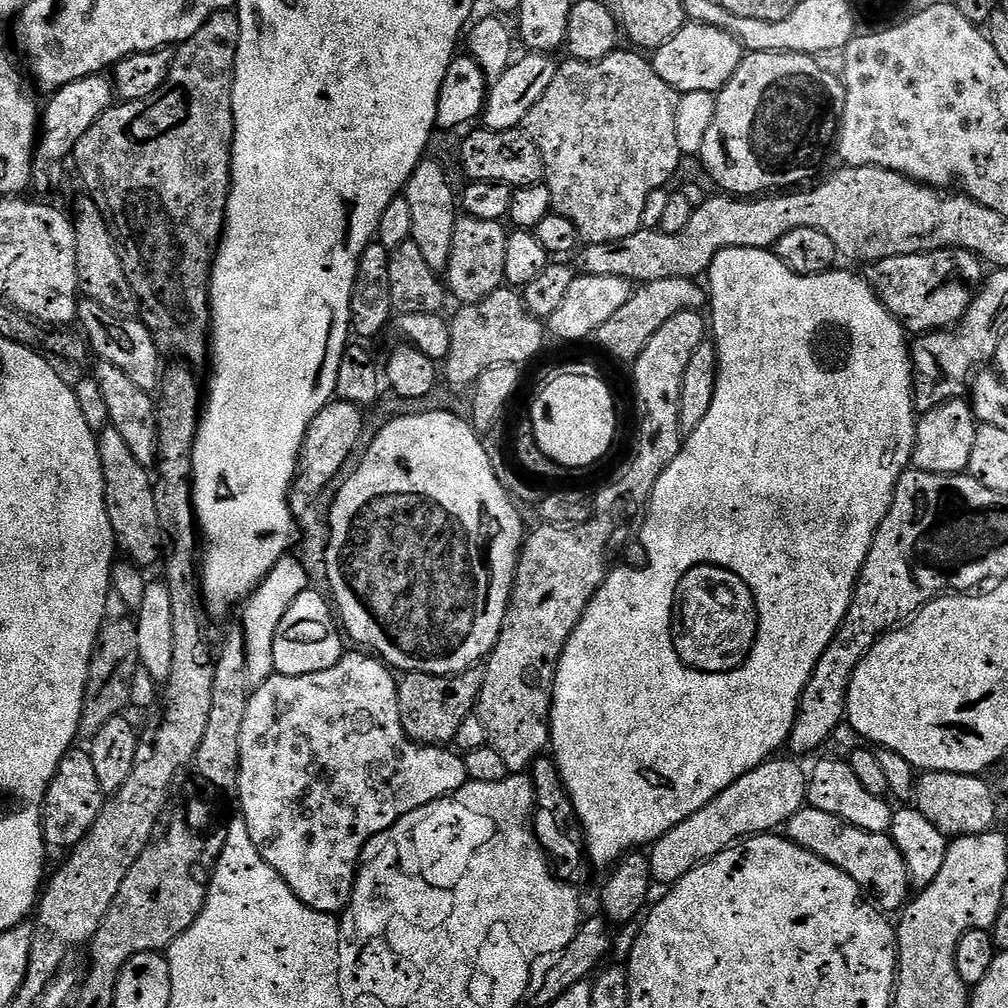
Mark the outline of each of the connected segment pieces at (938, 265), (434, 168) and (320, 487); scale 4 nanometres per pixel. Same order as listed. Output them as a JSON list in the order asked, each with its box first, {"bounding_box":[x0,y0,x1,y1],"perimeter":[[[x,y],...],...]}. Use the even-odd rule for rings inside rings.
[{"bounding_box":[866,248,986,334],"perimeter":[[[939,248],[933,252],[919,252],[918,254],[902,254],[894,258],[873,260],[867,265],[866,279],[874,294],[890,310],[890,314],[903,327],[905,333],[923,334],[947,330],[960,323],[966,310],[972,305],[972,300],[980,290],[980,285],[986,279],[985,265],[980,257],[975,256],[964,248]]]},{"bounding_box":[402,158,458,274],"perimeter":[[[425,158],[408,179],[402,193],[410,202],[410,219],[414,222],[412,240],[418,251],[426,257],[430,270],[440,274],[450,262],[450,246],[454,243],[454,226],[458,219],[458,192],[448,181],[448,172],[436,160]]]},{"bounding_box":[294,398,366,498],"perimeter":[[[336,398],[316,415],[314,422],[310,422],[308,437],[304,440],[304,450],[300,453],[300,466],[294,485],[295,491],[301,492],[304,498],[311,498],[323,492],[334,478],[334,474],[338,474],[338,469],[346,462],[350,450],[358,446],[358,438],[366,423],[365,413],[360,412],[363,412],[361,405]]]}]

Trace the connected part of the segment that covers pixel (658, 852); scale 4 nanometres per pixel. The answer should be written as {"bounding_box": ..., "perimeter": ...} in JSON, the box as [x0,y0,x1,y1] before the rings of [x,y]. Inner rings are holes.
{"bounding_box":[647,758,808,886],"perimeter":[[[773,758],[750,770],[734,782],[718,798],[714,798],[698,814],[690,814],[686,822],[678,822],[674,830],[651,845],[647,853],[652,879],[657,885],[671,886],[690,874],[699,864],[704,864],[720,852],[749,836],[768,834],[787,825],[808,798],[808,776],[792,758]]]}

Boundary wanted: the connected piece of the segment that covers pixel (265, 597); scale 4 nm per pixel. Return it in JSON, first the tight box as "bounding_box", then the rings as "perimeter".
{"bounding_box":[242,554,309,686],"perimeter":[[[289,554],[276,563],[276,568],[270,570],[268,577],[256,585],[256,591],[247,597],[246,603],[243,605],[243,608],[245,608],[242,627],[244,630],[244,641],[246,642],[246,674],[248,675],[249,685],[259,686],[276,672],[276,667],[274,666],[274,634],[278,634],[278,626],[282,626],[282,618],[286,618],[286,610],[290,610],[290,606],[294,606],[294,598],[298,598],[298,594],[306,591],[309,591],[306,570],[302,570],[302,562],[299,555]]]}

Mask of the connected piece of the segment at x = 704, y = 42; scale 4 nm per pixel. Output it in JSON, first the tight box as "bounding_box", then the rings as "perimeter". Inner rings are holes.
{"bounding_box":[650,22,745,94],"perimeter":[[[686,22],[670,42],[651,53],[650,59],[658,78],[681,94],[706,91],[719,94],[738,70],[745,50],[726,30],[709,24]]]}

